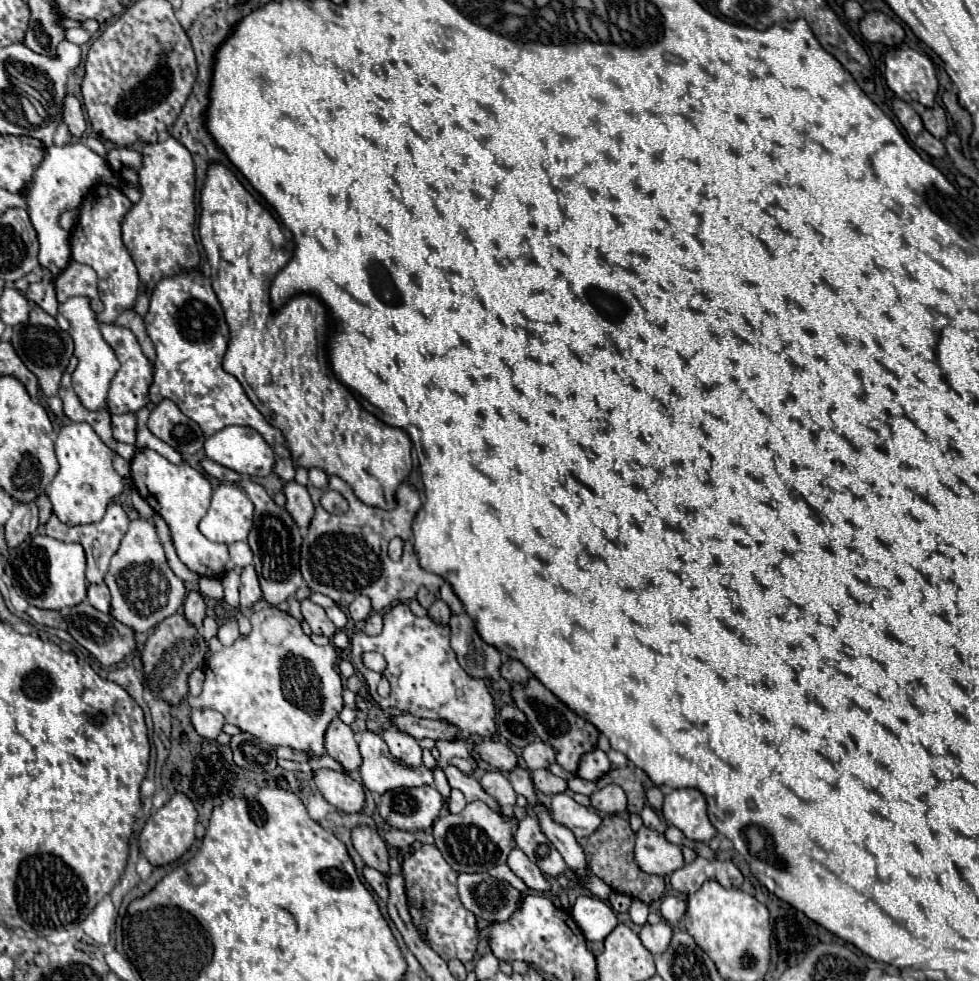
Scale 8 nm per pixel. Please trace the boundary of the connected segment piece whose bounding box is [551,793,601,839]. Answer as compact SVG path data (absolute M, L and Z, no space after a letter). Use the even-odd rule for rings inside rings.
M559 793L553 797L551 817L555 823L571 829L577 839L595 833L597 827L601 825L601 817L595 811L589 811L587 807L579 805L567 793Z

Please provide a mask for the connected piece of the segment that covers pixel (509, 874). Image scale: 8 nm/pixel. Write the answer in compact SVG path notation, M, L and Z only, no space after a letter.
M497 865L497 867L493 867L493 869L491 869L491 875L493 875L495 879L503 879L503 881L511 883L515 889L519 889L519 891L525 893L525 895L531 893L531 889L527 889L527 885L525 885L507 865Z

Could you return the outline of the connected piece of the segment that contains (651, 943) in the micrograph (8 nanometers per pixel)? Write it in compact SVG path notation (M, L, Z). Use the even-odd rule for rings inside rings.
M661 919L657 925L649 925L645 923L641 933L639 933L643 945L653 953L653 955L659 955L659 953L665 953L669 943L671 943L671 937L673 937L673 927Z

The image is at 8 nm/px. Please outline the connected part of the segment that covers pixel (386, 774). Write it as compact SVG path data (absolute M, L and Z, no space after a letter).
M373 731L361 733L359 751L363 757L359 775L363 785L373 793L383 795L385 791L399 787L431 786L434 783L434 770L423 765L419 768L407 767L401 761L395 761L381 735Z

